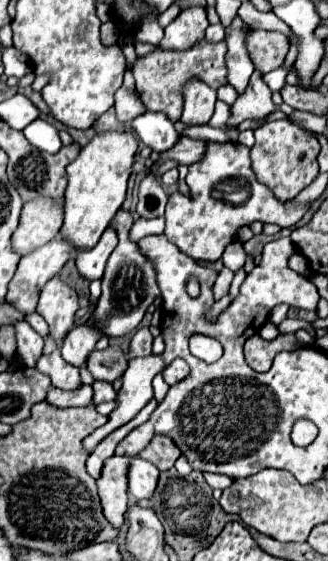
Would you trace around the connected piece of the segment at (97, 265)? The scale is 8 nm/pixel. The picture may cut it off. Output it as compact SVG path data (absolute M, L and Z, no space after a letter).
M107 228L101 236L101 240L97 242L97 246L93 246L91 250L79 250L75 254L75 262L77 262L77 270L83 278L87 280L97 280L103 276L107 258L111 256L111 252L117 246L117 238L115 238L115 230Z

